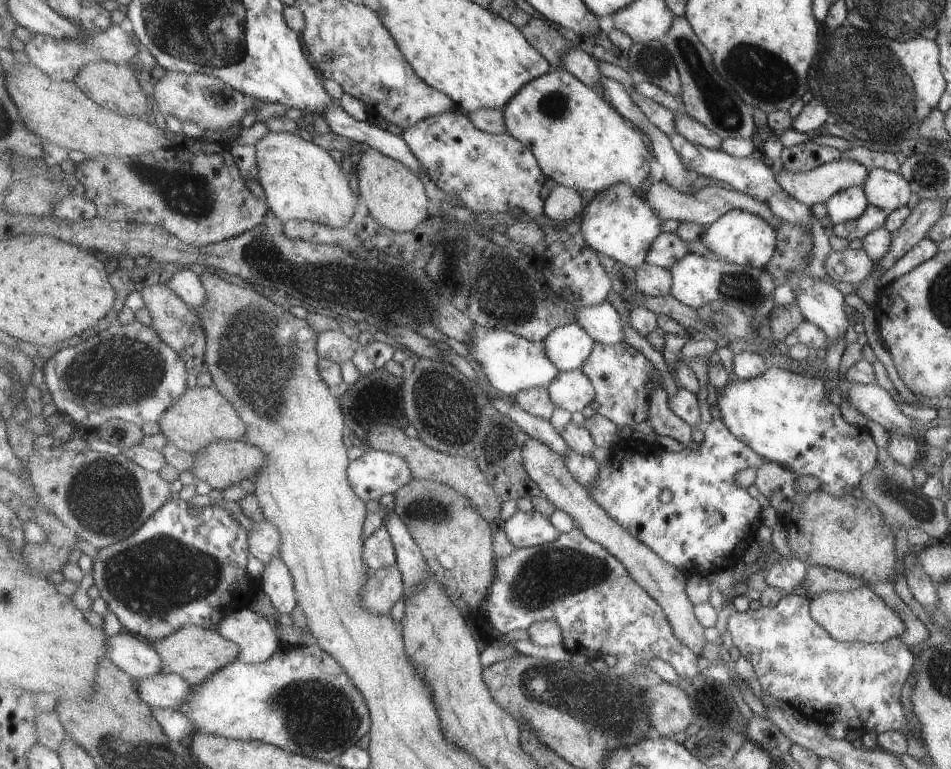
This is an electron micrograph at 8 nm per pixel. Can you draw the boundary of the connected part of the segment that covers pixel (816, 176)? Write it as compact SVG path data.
M839 158L804 173L794 173L783 168L776 177L795 200L811 207L817 202L824 203L826 198L838 190L861 187L867 173L868 170L862 164Z

